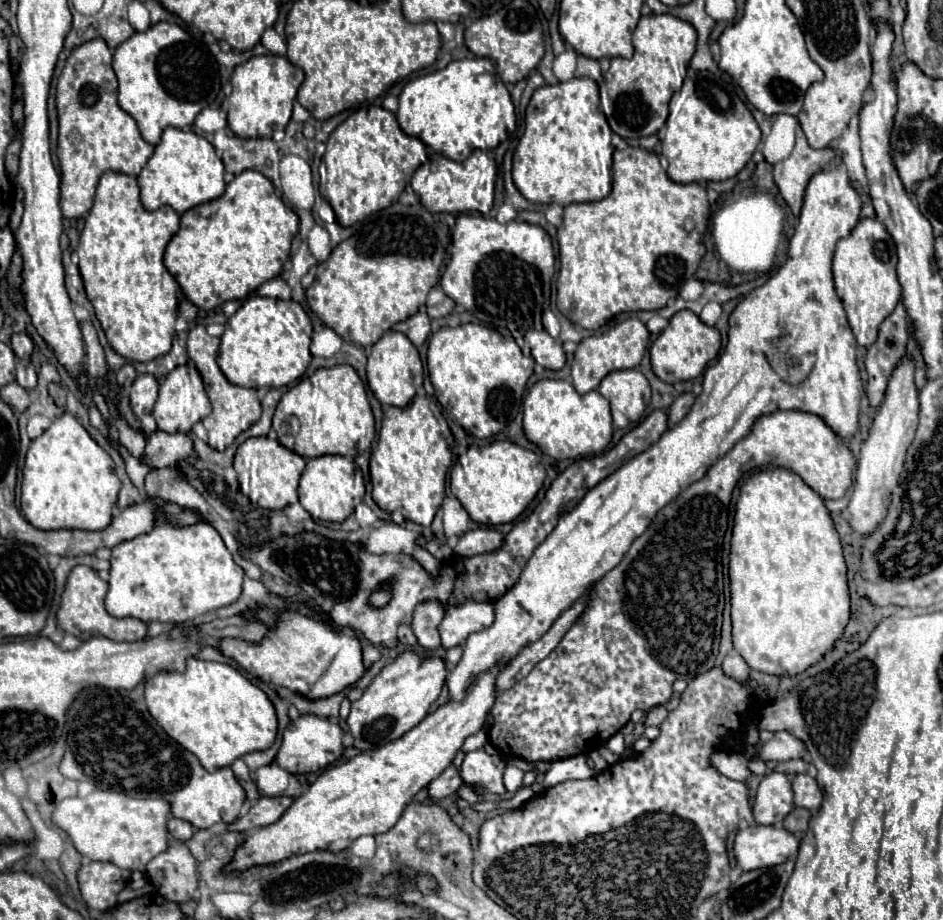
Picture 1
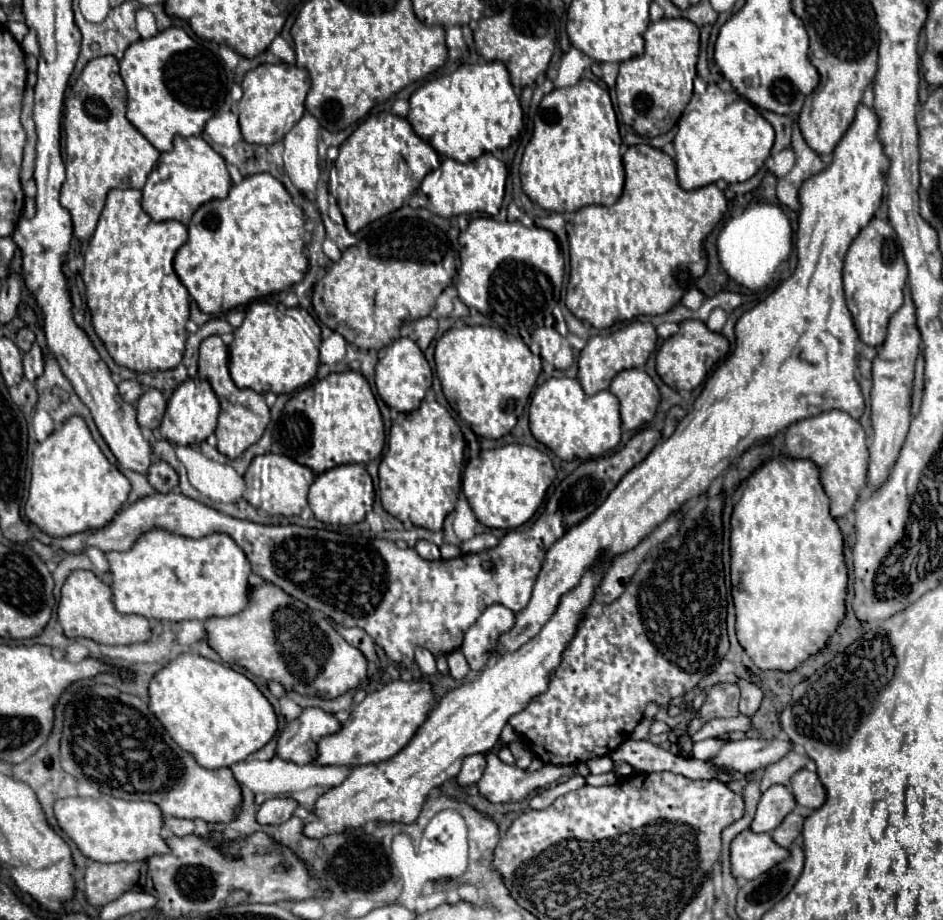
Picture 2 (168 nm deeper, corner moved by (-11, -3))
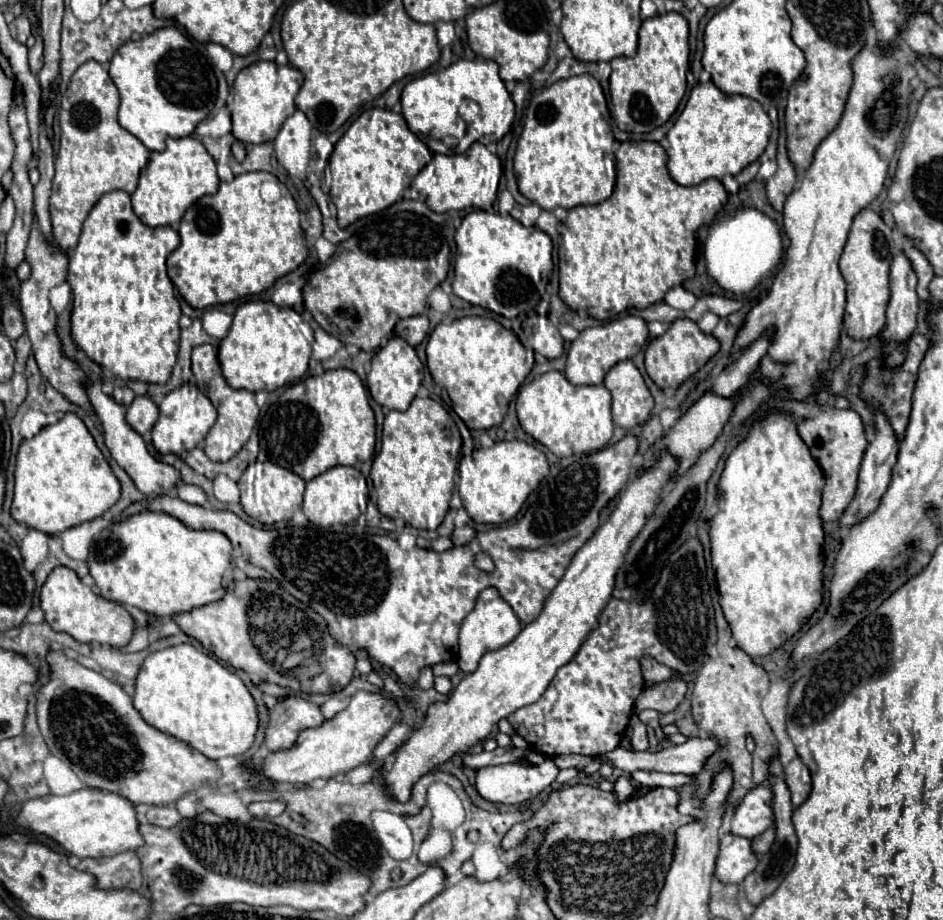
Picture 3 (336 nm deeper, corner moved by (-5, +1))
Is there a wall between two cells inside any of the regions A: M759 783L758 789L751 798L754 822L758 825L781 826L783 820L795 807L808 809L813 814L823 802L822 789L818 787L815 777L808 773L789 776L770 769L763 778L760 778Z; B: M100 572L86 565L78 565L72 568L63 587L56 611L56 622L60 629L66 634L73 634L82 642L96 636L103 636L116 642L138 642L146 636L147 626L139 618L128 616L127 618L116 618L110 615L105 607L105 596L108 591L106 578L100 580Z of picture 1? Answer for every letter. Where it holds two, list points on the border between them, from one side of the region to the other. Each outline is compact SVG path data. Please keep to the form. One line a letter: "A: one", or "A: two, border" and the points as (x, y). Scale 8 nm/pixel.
A: two, border (790, 776), (788, 779), (792, 790), (792, 803), (794, 807)
B: one

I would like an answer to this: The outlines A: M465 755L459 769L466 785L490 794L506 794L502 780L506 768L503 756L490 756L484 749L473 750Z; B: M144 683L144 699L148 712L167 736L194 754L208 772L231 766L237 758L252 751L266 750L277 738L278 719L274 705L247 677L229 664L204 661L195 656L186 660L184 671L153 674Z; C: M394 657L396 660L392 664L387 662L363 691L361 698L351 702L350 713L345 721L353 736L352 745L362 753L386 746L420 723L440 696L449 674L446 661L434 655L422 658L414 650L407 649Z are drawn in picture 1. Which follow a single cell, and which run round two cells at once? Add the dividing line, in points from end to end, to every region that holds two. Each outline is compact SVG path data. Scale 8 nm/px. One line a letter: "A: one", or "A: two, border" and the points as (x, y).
A: one
B: one
C: one

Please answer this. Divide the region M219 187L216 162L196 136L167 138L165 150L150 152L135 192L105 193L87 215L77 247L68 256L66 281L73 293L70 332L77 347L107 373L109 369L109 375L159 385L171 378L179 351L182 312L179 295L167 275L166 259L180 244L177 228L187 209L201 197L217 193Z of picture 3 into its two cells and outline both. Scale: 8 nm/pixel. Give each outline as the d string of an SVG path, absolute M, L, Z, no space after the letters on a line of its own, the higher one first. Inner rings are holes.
M196 136L182 137L181 139L167 138L165 150L150 152L147 166L141 170L137 190L130 194L130 198L133 212L139 217L141 223L148 227L169 226L177 229L187 209L201 197L217 193L219 187L220 180L216 162Z
M115 190L105 193L99 198L99 201L93 206L89 215L83 222L81 229L81 236L79 242L74 250L69 252L68 256L68 273L66 281L71 287L72 294L72 311L70 317L71 337L73 341L85 353L85 355L92 359L97 365L100 365L109 375L117 377L123 381L141 381L151 384L164 385L171 378L172 370L176 365L176 360L180 344L180 326L179 318L182 312L178 301L176 288L174 288L171 279L167 275L166 259L174 249L177 249L180 244L179 233L176 228L169 226L148 227L141 223L139 217L133 212L130 194L125 191Z

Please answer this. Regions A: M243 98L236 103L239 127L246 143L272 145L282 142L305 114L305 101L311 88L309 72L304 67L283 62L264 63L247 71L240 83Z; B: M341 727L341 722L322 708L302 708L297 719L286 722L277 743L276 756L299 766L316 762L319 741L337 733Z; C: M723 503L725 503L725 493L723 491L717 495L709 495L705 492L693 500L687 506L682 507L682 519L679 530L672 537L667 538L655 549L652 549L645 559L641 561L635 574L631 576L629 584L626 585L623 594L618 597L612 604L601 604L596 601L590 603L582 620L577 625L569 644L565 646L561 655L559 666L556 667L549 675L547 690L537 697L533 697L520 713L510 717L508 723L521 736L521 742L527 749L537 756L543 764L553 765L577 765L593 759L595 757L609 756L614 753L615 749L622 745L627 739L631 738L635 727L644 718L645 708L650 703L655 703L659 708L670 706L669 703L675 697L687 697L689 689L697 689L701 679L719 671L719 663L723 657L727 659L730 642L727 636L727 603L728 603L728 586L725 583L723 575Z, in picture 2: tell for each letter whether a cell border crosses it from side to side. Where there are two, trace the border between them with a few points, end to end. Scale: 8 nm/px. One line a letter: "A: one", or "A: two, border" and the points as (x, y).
A: one
B: one
C: one

